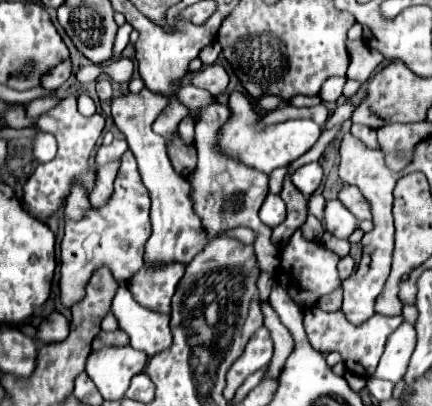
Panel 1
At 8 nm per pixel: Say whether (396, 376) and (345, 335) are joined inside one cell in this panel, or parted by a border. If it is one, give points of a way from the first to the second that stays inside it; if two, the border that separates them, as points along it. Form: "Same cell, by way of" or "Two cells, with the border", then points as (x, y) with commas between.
Two cells, with the border (371, 378), (384, 353), (388, 336), (396, 330), (403, 322), (403, 319)

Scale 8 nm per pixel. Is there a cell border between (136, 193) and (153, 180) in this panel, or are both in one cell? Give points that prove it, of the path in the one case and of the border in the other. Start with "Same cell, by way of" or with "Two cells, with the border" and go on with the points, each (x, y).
Two cells, with the border (129, 149), (137, 160), (137, 167), (142, 182), (146, 186), (151, 198), (151, 210), (149, 213), (151, 218), (151, 236), (148, 238), (145, 247)

